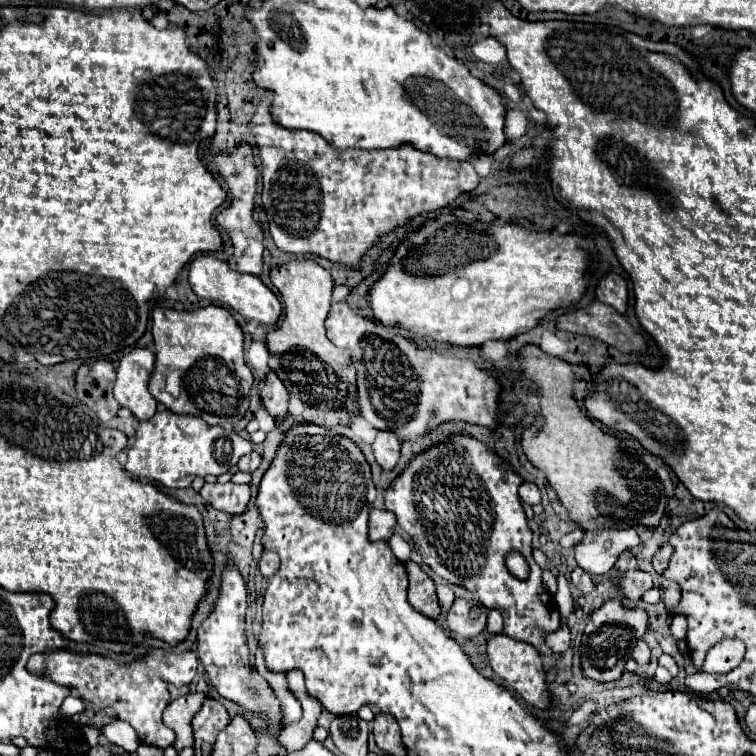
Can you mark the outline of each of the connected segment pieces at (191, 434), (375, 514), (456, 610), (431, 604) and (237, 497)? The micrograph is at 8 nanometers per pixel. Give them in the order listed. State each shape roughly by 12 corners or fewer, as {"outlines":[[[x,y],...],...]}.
{"outlines":[[[191,415],[141,421],[125,469],[165,487],[227,473],[251,443]],[[369,511],[369,541],[387,541],[397,519],[393,513]],[[455,599],[449,629],[465,639],[485,629],[487,609],[477,601]],[[413,561],[409,573],[409,603],[429,619],[441,607],[435,583]],[[205,483],[199,493],[229,515],[245,513],[249,485]]]}

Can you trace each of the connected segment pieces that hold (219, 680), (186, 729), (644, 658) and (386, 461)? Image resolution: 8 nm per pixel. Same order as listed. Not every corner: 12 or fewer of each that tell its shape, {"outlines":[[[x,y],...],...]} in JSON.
{"outlines":[[[227,565],[197,655],[217,693],[281,728],[280,703],[250,665],[247,591]],[[203,693],[173,699],[163,723],[175,731],[173,747],[193,747],[191,719],[199,711]],[[643,639],[633,647],[639,665],[649,663],[649,647]],[[379,431],[373,441],[381,469],[399,463],[401,441],[389,431]]]}

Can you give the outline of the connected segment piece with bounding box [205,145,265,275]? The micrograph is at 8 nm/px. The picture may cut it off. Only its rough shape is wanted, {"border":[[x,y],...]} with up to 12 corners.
{"border":[[253,147],[205,153],[231,191],[217,215],[239,273],[261,275],[263,231],[253,219],[259,169]]}

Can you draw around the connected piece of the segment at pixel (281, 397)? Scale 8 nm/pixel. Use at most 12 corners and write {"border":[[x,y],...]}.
{"border":[[271,371],[263,387],[263,407],[275,421],[287,417],[289,395]]}

